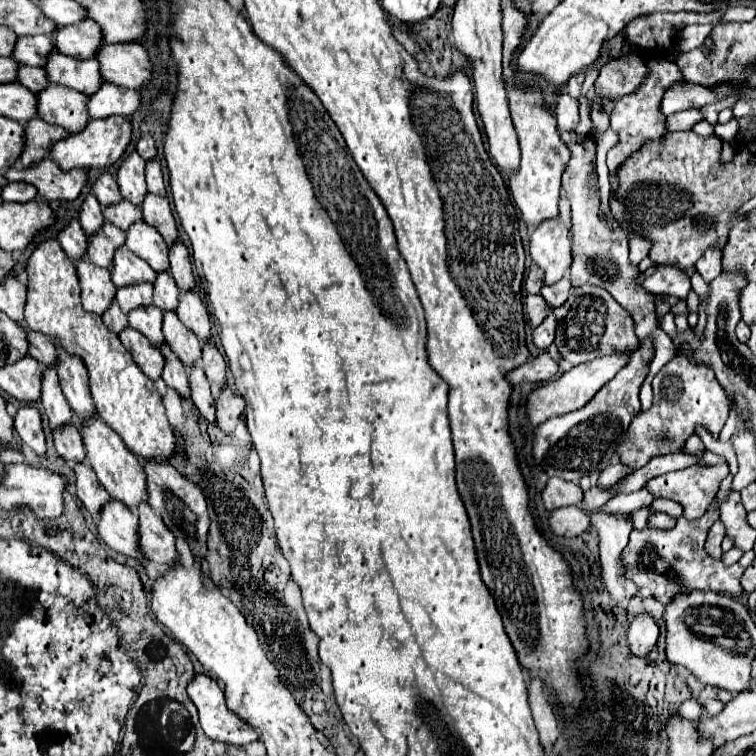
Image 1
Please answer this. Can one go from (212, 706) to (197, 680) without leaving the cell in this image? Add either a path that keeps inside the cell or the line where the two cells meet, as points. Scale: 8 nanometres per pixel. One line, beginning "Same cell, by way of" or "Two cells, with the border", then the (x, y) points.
Same cell, by way of (205, 692)

